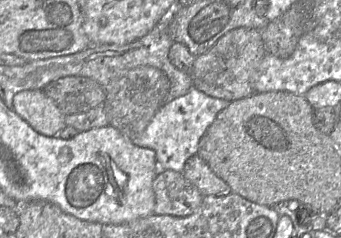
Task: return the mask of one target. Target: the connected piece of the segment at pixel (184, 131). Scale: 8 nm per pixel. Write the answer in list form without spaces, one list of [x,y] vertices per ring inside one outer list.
[[[192,88],[187,93],[165,103],[154,115],[144,132],[133,139],[143,148],[155,151],[159,170],[183,172],[188,158],[198,153],[199,142],[217,114],[231,101],[213,98]]]

